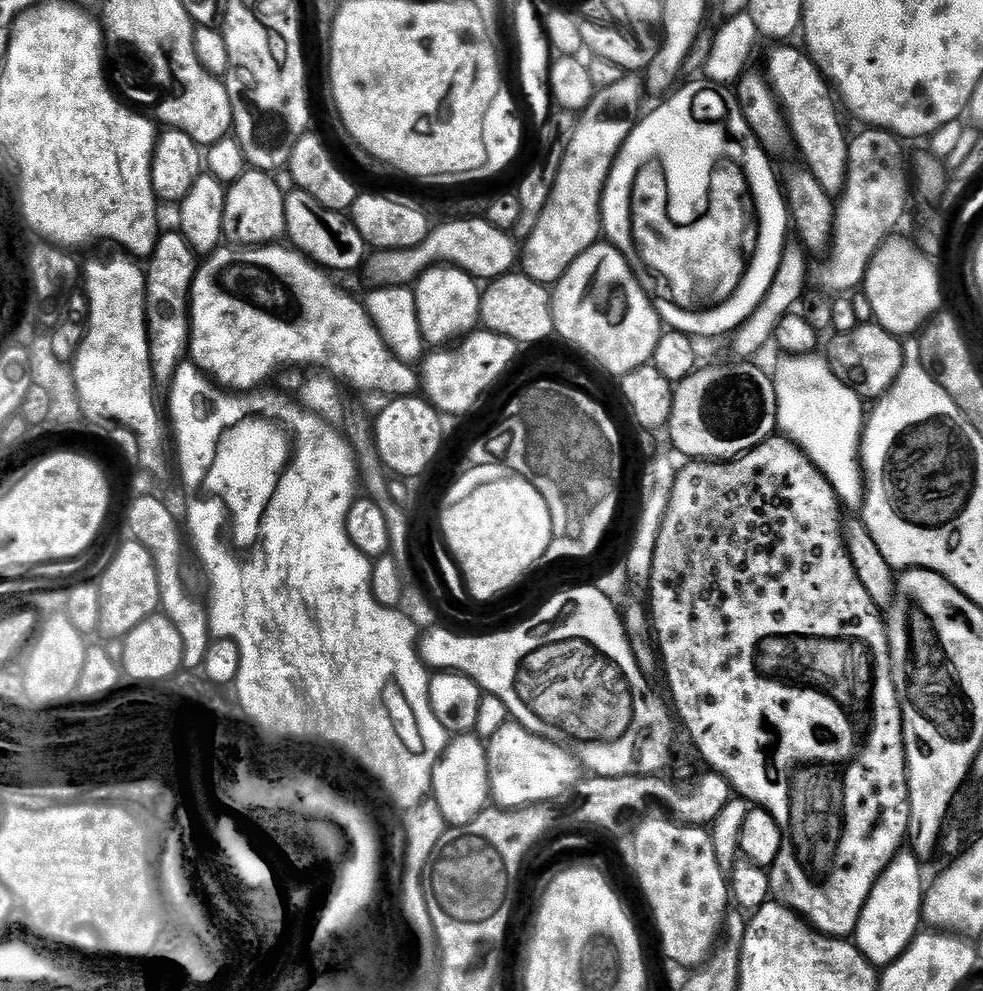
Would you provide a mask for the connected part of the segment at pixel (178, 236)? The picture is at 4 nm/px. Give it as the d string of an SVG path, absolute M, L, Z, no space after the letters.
M179 230L165 231L147 261L148 337L152 354L152 370L157 377L171 378L178 370L178 366L185 363L188 342L192 339L192 318L190 315L192 311L192 283L196 281L197 267L198 253L193 250L187 237Z

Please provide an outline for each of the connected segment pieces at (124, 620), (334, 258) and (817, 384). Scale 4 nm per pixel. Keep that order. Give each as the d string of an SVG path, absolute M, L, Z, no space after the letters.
M125 540L125 544L113 554L113 564L105 570L104 582L98 586L103 597L103 627L121 634L134 631L162 604L162 589L158 570L152 560L152 551L139 540Z
M299 190L289 191L285 195L284 213L287 239L321 268L333 273L352 272L365 263L370 249L362 234L358 234L358 226L354 226L345 213L326 210L318 198L310 198L310 194Z
M789 355L774 376L778 398L777 429L797 444L818 466L836 491L841 505L859 509L866 485L860 445L866 423L865 401L837 376L831 363L819 355Z

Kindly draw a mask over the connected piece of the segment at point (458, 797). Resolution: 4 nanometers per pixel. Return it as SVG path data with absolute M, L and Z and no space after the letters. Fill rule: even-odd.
M471 733L457 735L449 743L443 759L436 764L435 773L438 779L433 781L433 791L439 812L444 816L445 825L469 824L480 812L489 807L491 788L487 747L477 735Z

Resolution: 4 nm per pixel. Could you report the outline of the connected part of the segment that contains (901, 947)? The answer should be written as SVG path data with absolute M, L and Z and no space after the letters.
M914 851L897 852L886 870L874 882L866 898L866 906L862 906L862 914L858 918L854 933L854 943L871 964L893 964L912 945L912 939L921 931L926 880L924 884L924 872L920 869L920 864L921 857Z

